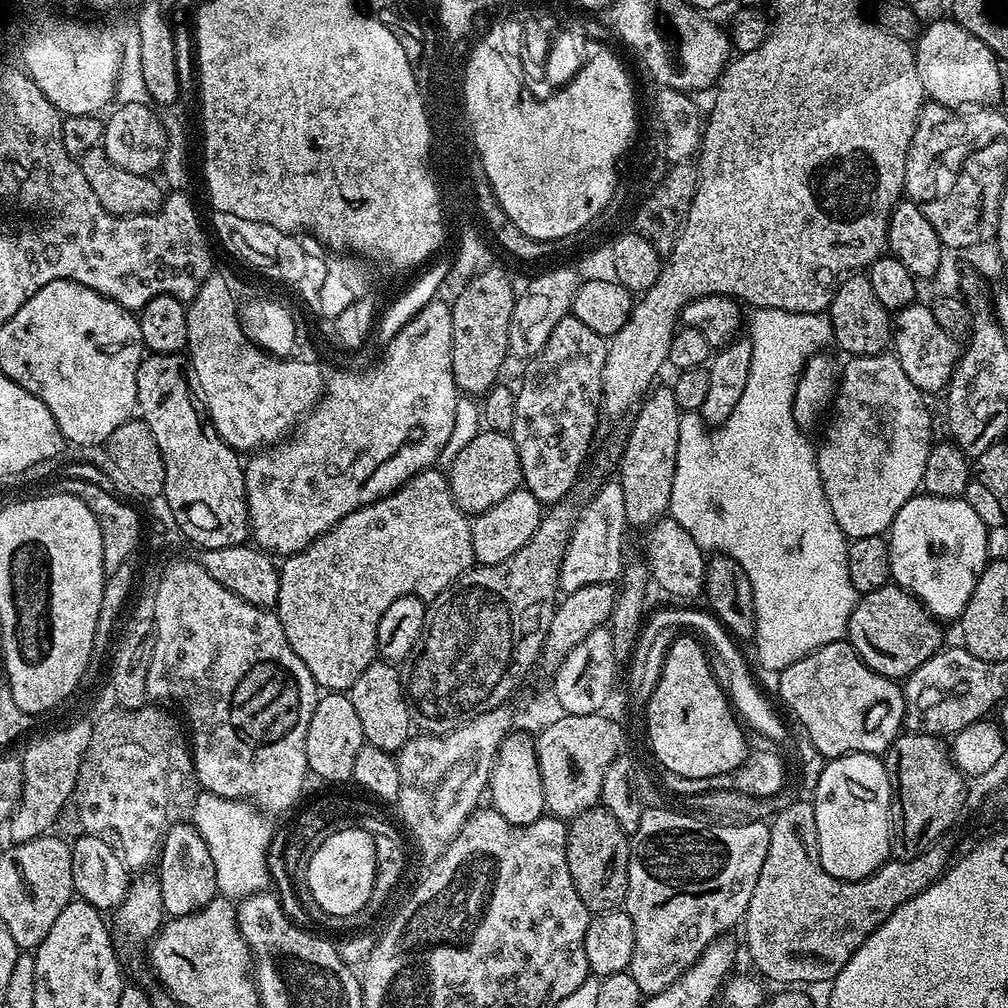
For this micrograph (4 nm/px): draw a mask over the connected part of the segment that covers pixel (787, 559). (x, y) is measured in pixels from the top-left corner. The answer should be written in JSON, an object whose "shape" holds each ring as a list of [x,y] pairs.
{"shape":[[[752,308],[750,314],[752,317],[747,317],[746,328],[749,328],[750,339],[752,341],[752,353],[750,354],[750,378],[746,378],[746,390],[742,390],[742,398],[738,398],[738,406],[734,413],[734,425],[736,424],[736,465],[728,464],[728,460],[724,455],[727,454],[727,444],[731,442],[732,436],[727,431],[729,430],[724,426],[716,426],[709,430],[704,421],[701,420],[699,412],[686,412],[680,417],[680,425],[678,426],[678,442],[677,442],[677,458],[676,458],[676,469],[674,470],[673,476],[673,490],[670,493],[668,512],[670,513],[671,519],[678,522],[678,526],[682,526],[682,530],[686,530],[690,534],[690,538],[694,538],[694,542],[698,542],[698,546],[707,550],[712,554],[723,554],[734,558],[742,566],[742,570],[746,570],[746,574],[750,578],[750,586],[752,587],[752,593],[754,594],[754,610],[756,611],[756,634],[754,637],[754,645],[756,644],[756,652],[760,655],[760,664],[768,672],[773,674],[779,674],[784,669],[790,667],[794,662],[798,662],[802,657],[809,656],[814,650],[818,650],[822,646],[826,646],[830,642],[838,642],[839,640],[845,639],[848,635],[848,623],[850,622],[850,614],[854,610],[856,605],[858,594],[854,590],[854,586],[850,582],[850,570],[848,569],[848,546],[850,543],[849,537],[845,536],[844,531],[838,526],[838,522],[834,518],[834,514],[830,510],[830,502],[826,502],[826,494],[824,493],[824,487],[822,486],[822,478],[820,477],[820,471],[816,465],[816,454],[813,445],[808,445],[808,440],[805,433],[801,428],[794,422],[794,394],[796,393],[796,387],[800,381],[800,375],[804,373],[804,367],[808,365],[808,359],[812,356],[817,355],[818,350],[824,350],[827,344],[833,343],[832,339],[832,322],[827,315],[817,314],[815,312],[787,312],[786,310],[778,310],[777,308]]]}

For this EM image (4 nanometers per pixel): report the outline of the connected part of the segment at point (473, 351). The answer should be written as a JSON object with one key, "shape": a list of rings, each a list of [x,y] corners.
{"shape":[[[497,266],[473,276],[468,284],[455,293],[456,301],[451,301],[452,345],[450,362],[457,389],[465,397],[483,398],[501,379],[504,359],[509,359],[508,331],[510,318],[516,305],[517,293],[513,291],[513,281]]]}

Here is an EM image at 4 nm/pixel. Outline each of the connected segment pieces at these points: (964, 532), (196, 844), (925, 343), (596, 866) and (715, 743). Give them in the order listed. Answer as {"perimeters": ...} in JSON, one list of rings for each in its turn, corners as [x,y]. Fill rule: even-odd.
{"perimeters":[[[[927,494],[912,496],[892,519],[891,529],[886,536],[890,550],[892,580],[899,587],[911,592],[937,620],[959,621],[960,615],[964,613],[966,602],[970,602],[970,594],[974,594],[974,586],[978,586],[978,578],[985,564],[989,563],[986,550],[988,530],[982,518],[974,512],[973,506],[964,498],[955,496],[942,498]]],[[[191,822],[175,824],[159,845],[158,864],[164,911],[169,917],[188,916],[217,899],[216,863],[204,835]]],[[[917,302],[895,313],[894,355],[899,360],[902,370],[906,370],[906,378],[914,382],[919,392],[943,393],[952,381],[952,375],[956,373],[961,351],[958,340],[940,327],[927,303]]],[[[602,806],[587,808],[568,824],[566,862],[570,866],[570,878],[574,878],[574,890],[578,890],[578,898],[582,898],[589,913],[611,912],[623,905],[628,894],[629,843],[614,814]]],[[[692,636],[678,637],[663,653],[660,677],[646,705],[648,740],[664,772],[673,772],[686,779],[711,778],[726,774],[743,763],[749,756],[750,745],[744,741],[745,729],[734,715],[721,681],[720,684],[716,681],[700,649],[701,641]]]]}

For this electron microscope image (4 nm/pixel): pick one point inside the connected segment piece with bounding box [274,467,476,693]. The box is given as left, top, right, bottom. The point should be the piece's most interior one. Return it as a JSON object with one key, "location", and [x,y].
{"location":[416,541]}

